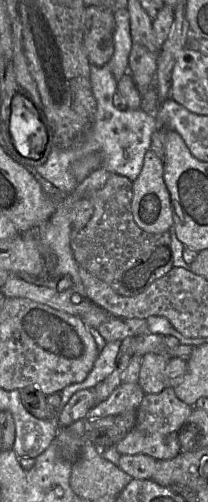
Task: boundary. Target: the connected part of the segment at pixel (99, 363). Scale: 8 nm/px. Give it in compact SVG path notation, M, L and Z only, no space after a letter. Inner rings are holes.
M120 340L106 342L103 349L99 351L94 365L87 377L82 382L68 385L60 392L62 400L58 411L68 403L74 393L82 389L94 388L98 383L105 380L105 378L112 373L121 343L122 341Z

